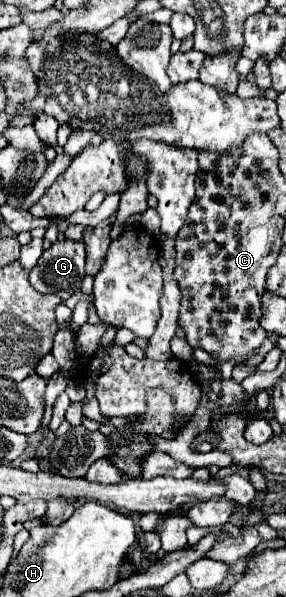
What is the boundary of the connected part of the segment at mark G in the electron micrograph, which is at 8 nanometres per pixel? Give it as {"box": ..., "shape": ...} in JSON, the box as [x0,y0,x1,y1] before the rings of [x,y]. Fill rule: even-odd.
{"box":[30,241,84,301],"shape":[[[56,241],[46,249],[38,265],[30,271],[30,283],[40,293],[54,293],[62,301],[80,291],[84,279],[84,243],[82,241]]]}

